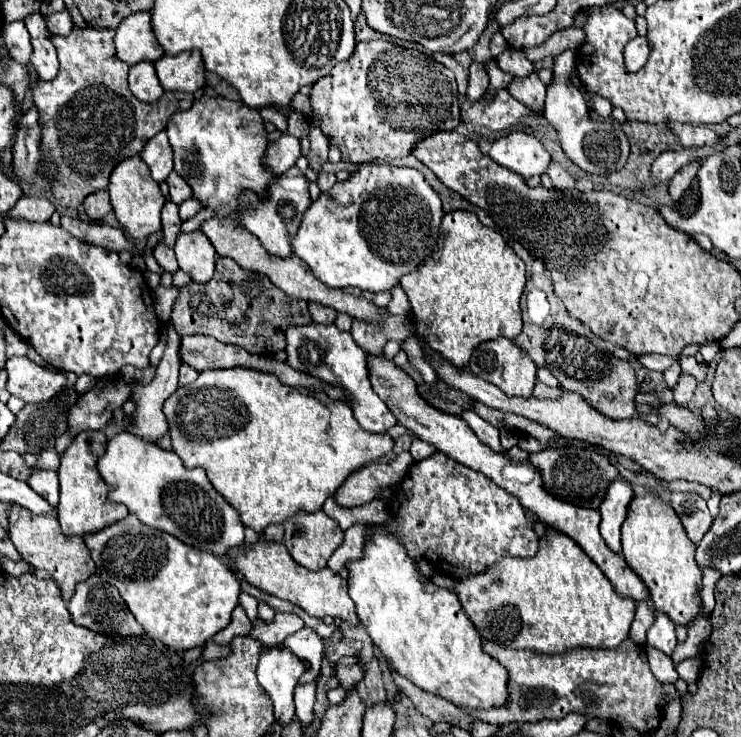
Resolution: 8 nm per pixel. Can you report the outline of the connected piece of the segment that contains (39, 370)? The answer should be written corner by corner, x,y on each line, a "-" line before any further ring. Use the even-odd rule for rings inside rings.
10,358
6,362
8,390
24,402
46,402
66,386
66,376
38,366
30,358

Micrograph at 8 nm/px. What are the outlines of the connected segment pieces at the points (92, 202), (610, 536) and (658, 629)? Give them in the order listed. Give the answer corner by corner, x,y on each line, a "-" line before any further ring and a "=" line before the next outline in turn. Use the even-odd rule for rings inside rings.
100,190
96,194
90,194
86,200
84,200
84,212
90,220
100,220
102,216
106,216
110,212
110,198
108,198
108,192
106,190
=
612,482
612,486
608,488
608,498
604,498
604,504
600,506
600,534
604,538
604,542
608,544
608,548
612,548
612,552
620,552
620,526
626,518
626,508
632,500
634,492
628,484
624,482
=
656,612
656,620
648,630
648,644
662,650
664,654
672,654
676,648
676,624
666,616

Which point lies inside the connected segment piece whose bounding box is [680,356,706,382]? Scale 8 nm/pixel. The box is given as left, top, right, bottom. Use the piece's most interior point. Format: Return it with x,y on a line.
689,365

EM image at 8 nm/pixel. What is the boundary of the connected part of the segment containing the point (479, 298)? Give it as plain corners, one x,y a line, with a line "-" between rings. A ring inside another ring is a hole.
472,212
444,214
436,252
420,270
400,278
400,284
412,304
416,334
458,368
468,364
470,352
480,342
500,336
514,340
522,332
520,296
526,286
526,266
508,242
480,224

